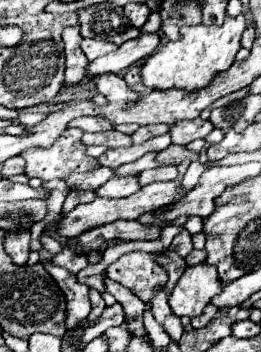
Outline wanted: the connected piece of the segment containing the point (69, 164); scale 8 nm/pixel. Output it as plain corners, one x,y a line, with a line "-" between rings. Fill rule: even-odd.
66,130
48,148
28,148
20,156
26,160
28,178
66,180
72,174
98,170
98,160
88,156
88,146
82,144
82,130

